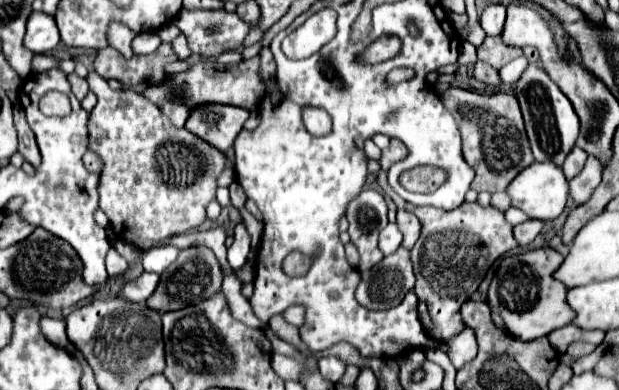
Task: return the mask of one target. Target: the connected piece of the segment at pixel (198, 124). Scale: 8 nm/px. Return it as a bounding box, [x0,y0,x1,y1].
[184,103,250,151]

